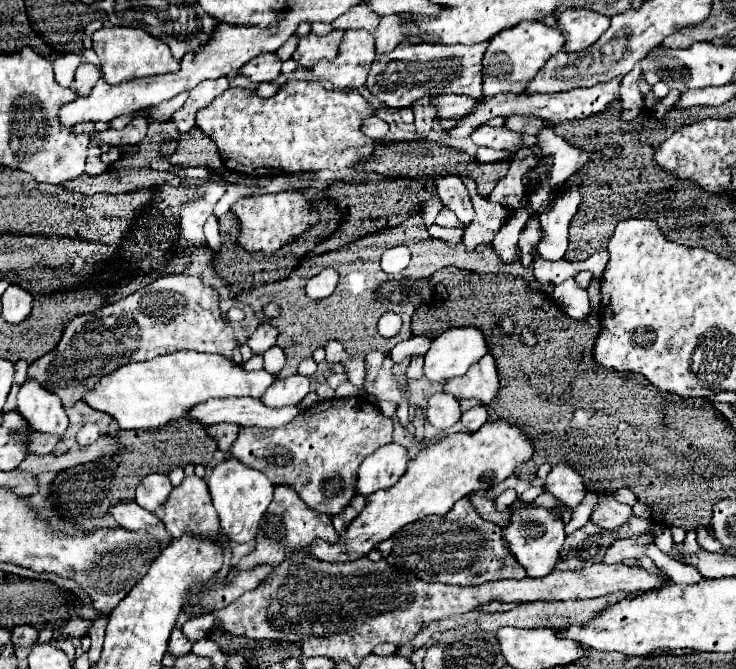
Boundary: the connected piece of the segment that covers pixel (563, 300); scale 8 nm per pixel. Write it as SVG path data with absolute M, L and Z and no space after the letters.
M574 277L556 285L554 301L564 309L564 313L574 321L586 321L590 315L590 297L586 289L578 287Z

